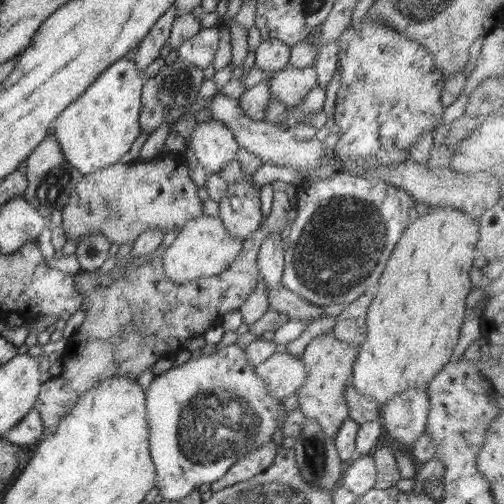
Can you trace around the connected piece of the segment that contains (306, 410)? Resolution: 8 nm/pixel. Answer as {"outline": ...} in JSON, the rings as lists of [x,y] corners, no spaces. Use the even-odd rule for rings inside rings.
{"outline":[[[318,335],[306,346],[300,360],[308,369],[305,383],[294,393],[298,396],[301,415],[315,420],[324,434],[335,438],[342,423],[349,417],[345,390],[353,373],[353,364],[359,354],[356,345],[342,342],[336,335]]]}

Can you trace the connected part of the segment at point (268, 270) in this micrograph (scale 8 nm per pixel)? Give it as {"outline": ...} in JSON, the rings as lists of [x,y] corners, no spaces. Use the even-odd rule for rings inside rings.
{"outline":[[[268,235],[264,242],[261,242],[257,256],[259,276],[264,280],[270,290],[284,287],[282,284],[282,273],[285,267],[282,249],[283,241],[278,235]]]}

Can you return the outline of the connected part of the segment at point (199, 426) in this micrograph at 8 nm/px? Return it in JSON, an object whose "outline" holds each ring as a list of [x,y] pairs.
{"outline":[[[236,343],[215,353],[191,357],[182,365],[174,365],[158,375],[145,393],[149,449],[156,471],[155,486],[168,501],[180,501],[198,491],[202,484],[211,484],[222,478],[239,458],[268,442],[274,430],[284,426],[286,419],[283,403],[268,392],[248,362],[246,351]]]}

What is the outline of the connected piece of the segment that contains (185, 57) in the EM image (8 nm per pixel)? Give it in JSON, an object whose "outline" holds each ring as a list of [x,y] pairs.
{"outline":[[[218,26],[200,30],[190,40],[182,42],[178,48],[180,64],[191,63],[198,66],[200,70],[206,70],[213,64],[214,54],[220,43],[220,32]]]}

